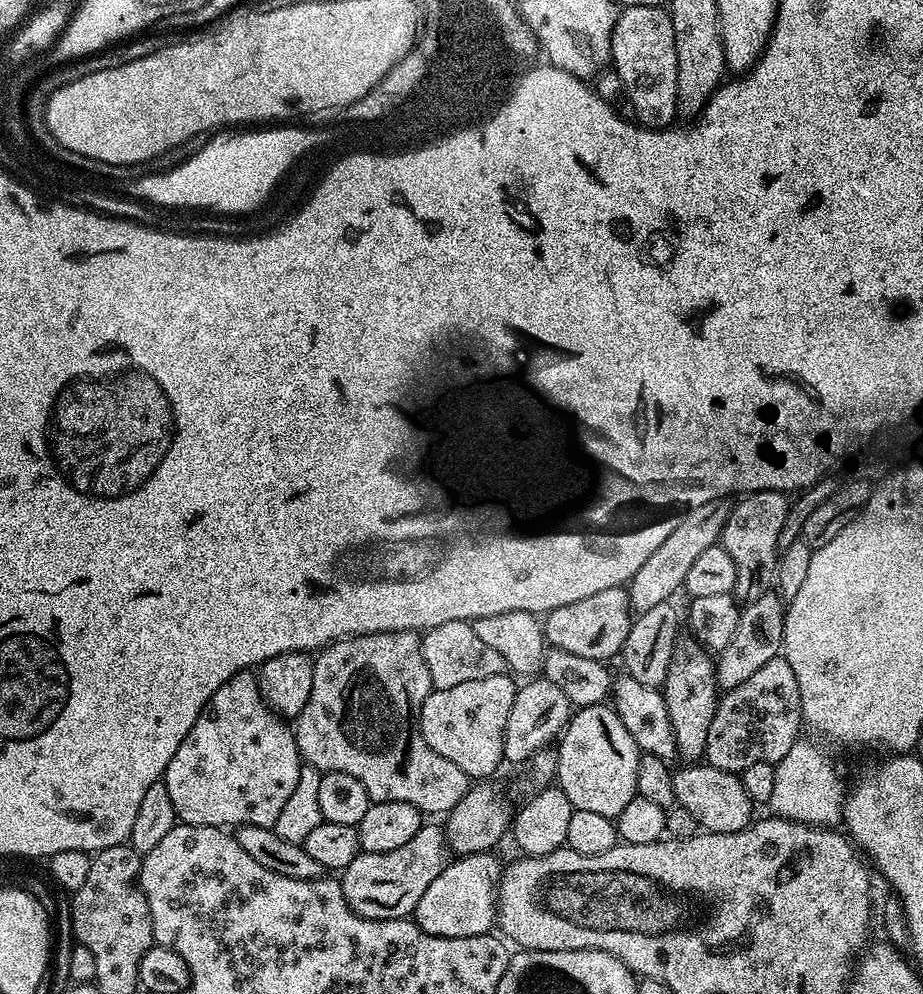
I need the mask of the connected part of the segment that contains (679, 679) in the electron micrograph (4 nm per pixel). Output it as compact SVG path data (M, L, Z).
M684 634L677 639L676 649L672 655L672 671L668 674L668 684L680 695L668 700L668 713L674 730L677 753L688 759L685 761L699 761L704 756L706 734L716 713L718 681L716 660L695 636Z

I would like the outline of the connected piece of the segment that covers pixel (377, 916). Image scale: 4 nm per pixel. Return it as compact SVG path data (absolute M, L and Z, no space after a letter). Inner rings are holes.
M425 823L418 833L397 849L384 852L361 852L342 870L343 897L352 911L367 920L397 920L409 917L416 909L430 882L448 862L445 831Z

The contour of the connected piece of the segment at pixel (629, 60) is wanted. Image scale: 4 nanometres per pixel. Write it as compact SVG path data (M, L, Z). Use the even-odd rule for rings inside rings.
M630 6L617 15L612 31L611 67L624 83L626 100L636 107L639 123L666 128L677 119L678 54L674 50L674 22L667 7Z

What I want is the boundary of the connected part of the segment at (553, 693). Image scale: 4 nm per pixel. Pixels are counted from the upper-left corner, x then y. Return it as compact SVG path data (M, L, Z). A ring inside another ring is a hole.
M532 678L521 683L516 689L514 706L510 706L510 718L506 718L506 730L504 731L504 758L510 765L520 764L532 759L536 752L545 751L548 744L557 739L563 733L564 728L572 719L574 706L554 686L554 682L543 678Z

